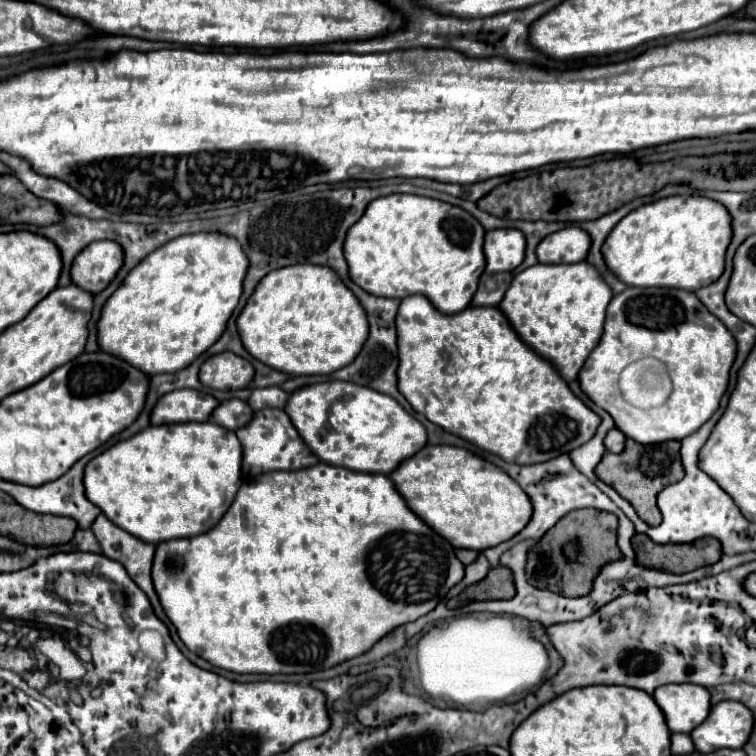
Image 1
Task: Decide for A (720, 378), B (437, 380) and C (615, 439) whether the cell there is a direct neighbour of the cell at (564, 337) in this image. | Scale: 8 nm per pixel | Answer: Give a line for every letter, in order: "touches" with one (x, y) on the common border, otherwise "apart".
A: touches (600, 336)
B: touches (532, 347)
C: apart

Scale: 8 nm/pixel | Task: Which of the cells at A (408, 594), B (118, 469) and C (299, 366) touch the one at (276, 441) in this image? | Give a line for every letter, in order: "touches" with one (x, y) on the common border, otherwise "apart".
A: touches (282, 470)
B: touches (242, 453)
C: apart

